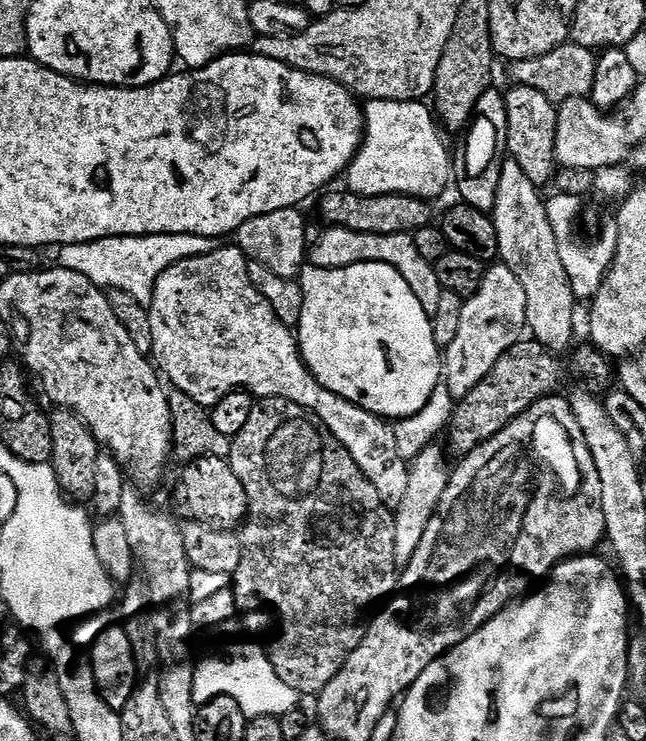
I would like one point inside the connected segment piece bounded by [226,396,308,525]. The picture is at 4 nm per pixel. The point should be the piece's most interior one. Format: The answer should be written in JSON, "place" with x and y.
{"place":[248,454]}

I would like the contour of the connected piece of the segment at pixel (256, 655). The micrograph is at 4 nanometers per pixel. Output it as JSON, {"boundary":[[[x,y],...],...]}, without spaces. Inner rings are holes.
{"boundary":[[[229,642],[228,652],[232,652],[232,656],[228,656],[228,660],[197,659],[195,661],[195,668],[193,670],[194,704],[199,706],[219,696],[229,696],[234,698],[234,702],[238,702],[238,706],[242,706],[244,715],[249,718],[254,716],[279,716],[283,718],[287,712],[296,712],[298,708],[296,703],[301,703],[302,700],[300,693],[294,691],[290,686],[286,686],[286,682],[282,682],[282,678],[278,678],[274,666],[268,661],[268,653],[264,651],[259,643],[248,643],[252,644]]]}

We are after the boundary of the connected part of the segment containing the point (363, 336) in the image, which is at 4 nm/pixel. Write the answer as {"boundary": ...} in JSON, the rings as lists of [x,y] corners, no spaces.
{"boundary":[[[368,261],[344,269],[305,266],[298,277],[302,312],[298,343],[304,365],[323,388],[389,422],[418,414],[442,380],[442,349],[435,344],[432,319],[392,265]]]}

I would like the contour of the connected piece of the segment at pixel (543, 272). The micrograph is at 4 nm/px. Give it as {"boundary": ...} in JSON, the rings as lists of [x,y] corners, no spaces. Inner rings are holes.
{"boundary":[[[511,158],[505,159],[500,168],[498,193],[491,217],[495,222],[495,233],[498,234],[499,259],[510,270],[514,270],[514,278],[522,282],[522,290],[526,290],[527,331],[534,339],[556,354],[572,344],[572,331],[576,328],[576,307],[578,301],[570,286],[570,278],[566,278],[566,266],[562,266],[562,257],[558,253],[556,237],[550,221],[548,221],[545,199],[540,198],[539,187],[523,173],[521,166]]]}

